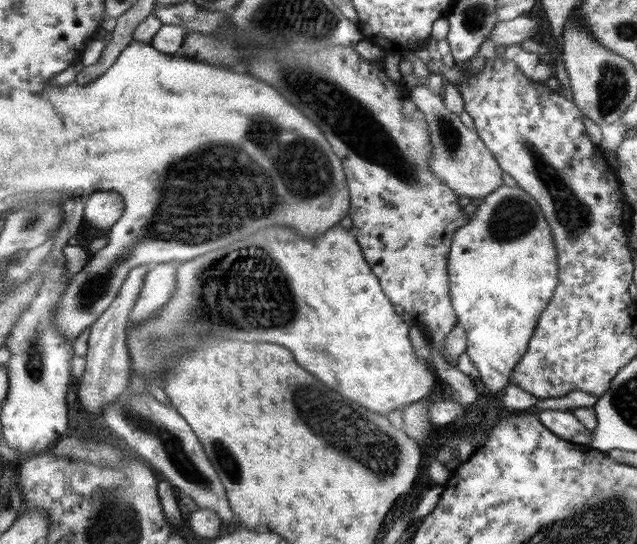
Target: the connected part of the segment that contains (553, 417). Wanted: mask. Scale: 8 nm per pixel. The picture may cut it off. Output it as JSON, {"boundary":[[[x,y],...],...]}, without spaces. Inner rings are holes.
{"boundary":[[[543,410],[537,417],[550,432],[568,442],[582,445],[589,444],[592,440],[592,432],[568,410]]]}

